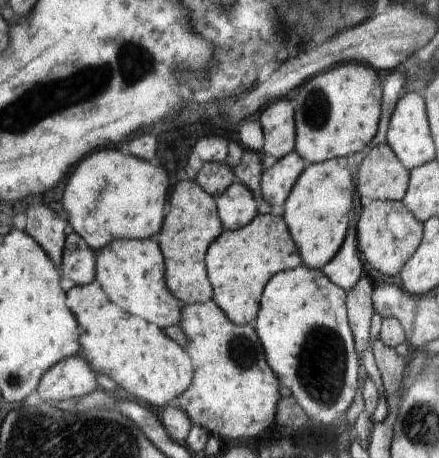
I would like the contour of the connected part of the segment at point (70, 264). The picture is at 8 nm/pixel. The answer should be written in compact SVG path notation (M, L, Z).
M70 230L70 234L66 234L64 262L60 266L61 275L76 285L90 284L95 280L95 254L78 234Z

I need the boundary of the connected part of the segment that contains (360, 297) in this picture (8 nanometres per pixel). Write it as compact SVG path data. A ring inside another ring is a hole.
M361 276L358 282L345 292L347 320L352 328L352 334L354 334L358 358L360 358L361 352L366 350L366 346L369 346L370 320L375 312L372 304L373 289L372 280L368 276Z

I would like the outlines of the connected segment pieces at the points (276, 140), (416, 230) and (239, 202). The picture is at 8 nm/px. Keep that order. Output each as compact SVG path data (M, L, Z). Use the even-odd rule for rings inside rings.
M288 100L272 102L266 105L259 116L265 138L262 154L270 154L280 160L295 150L294 108Z
M382 199L364 200L360 220L356 224L356 242L362 258L386 276L396 276L420 243L423 237L423 223L404 206L402 201Z
M237 181L230 184L226 192L215 197L215 200L223 230L238 230L250 224L260 205L250 189Z

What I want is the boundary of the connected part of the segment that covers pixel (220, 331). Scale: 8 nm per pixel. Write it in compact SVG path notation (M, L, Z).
M213 301L185 303L180 326L186 335L186 349L193 365L192 384L179 396L176 405L196 426L202 426L212 435L234 440L248 440L272 429L276 421L277 404L281 399L281 384L272 372L265 357L265 350L256 334L254 325L237 325Z

